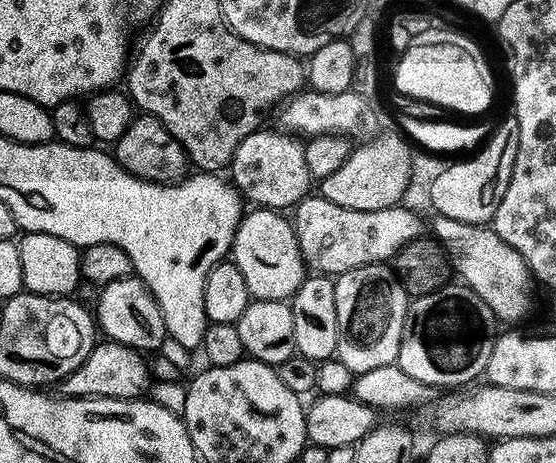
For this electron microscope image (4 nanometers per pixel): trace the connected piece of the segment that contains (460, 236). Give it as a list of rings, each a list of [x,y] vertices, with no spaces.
[[[434,215],[432,239],[440,244],[445,255],[449,258],[452,271],[459,275],[460,283],[470,288],[487,306],[498,321],[509,326],[517,326],[520,320],[529,316],[533,308],[533,284],[535,277],[529,271],[527,262],[491,226],[459,222],[455,218]]]

